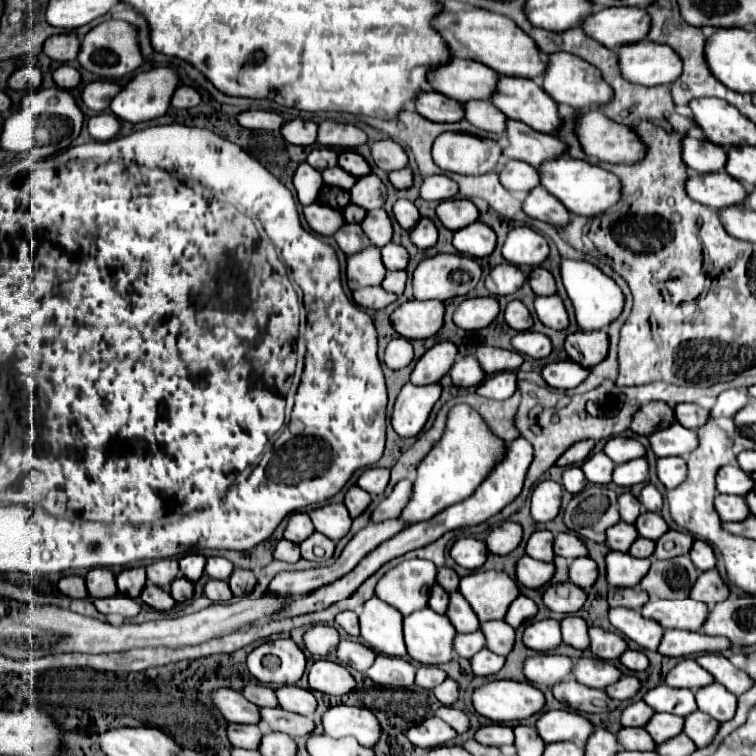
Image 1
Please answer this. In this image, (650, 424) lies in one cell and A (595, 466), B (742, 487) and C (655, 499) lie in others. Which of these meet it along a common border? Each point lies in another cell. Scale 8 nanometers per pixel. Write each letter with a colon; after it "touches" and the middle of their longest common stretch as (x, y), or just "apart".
A: apart
B: apart
C: apart

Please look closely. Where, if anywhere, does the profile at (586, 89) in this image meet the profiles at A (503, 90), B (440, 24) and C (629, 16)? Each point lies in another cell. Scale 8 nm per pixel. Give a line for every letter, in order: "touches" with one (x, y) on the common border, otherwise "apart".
A: touches (547, 93)
B: touches (543, 69)
C: apart

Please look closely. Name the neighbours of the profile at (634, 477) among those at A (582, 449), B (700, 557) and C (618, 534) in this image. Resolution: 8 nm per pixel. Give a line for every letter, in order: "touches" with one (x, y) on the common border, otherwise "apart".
A: apart
B: apart
C: apart

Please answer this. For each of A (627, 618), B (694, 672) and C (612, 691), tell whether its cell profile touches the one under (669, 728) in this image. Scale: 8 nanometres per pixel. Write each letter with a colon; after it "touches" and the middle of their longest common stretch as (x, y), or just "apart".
A: apart
B: apart
C: apart

